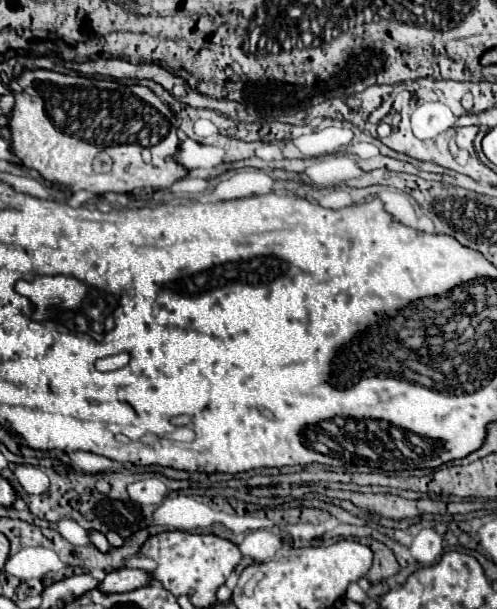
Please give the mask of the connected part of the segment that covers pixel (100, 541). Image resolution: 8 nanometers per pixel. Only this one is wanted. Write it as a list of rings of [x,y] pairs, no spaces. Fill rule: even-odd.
[[[91,531],[89,535],[91,535],[93,545],[95,545],[101,553],[109,553],[109,551],[111,551],[111,545],[109,545],[109,541],[107,541],[107,537],[105,537],[103,533],[99,533],[99,531]]]

